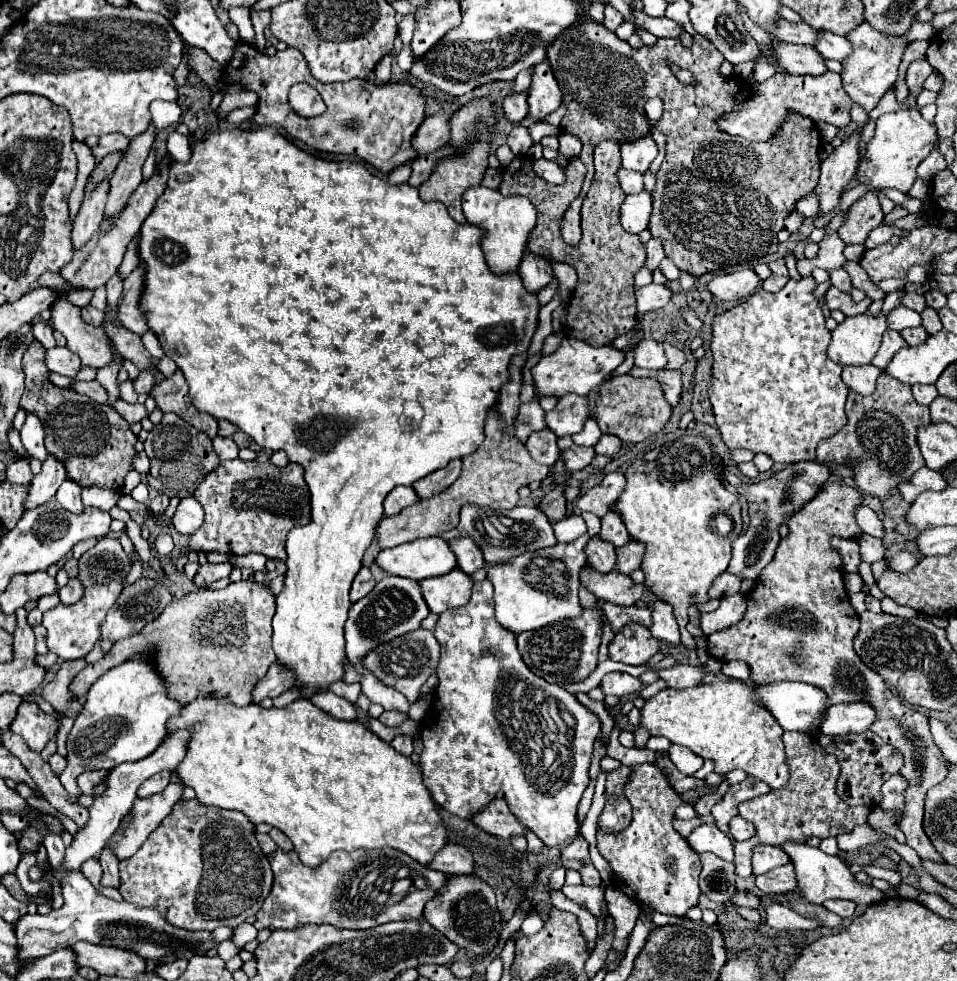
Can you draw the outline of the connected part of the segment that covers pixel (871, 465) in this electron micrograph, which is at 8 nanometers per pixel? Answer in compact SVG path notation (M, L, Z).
M881 373L871 397L849 393L845 415L847 425L817 445L817 459L823 463L845 463L849 457L855 457L859 461L853 467L857 489L873 497L887 497L889 491L897 489L899 483L909 481L911 475L925 465L915 435L917 427L927 425L931 417L929 409L913 399L907 383L895 381L895 377Z

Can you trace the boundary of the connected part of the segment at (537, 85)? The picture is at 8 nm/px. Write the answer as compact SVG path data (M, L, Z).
M541 61L531 71L527 103L529 103L529 115L539 121L561 105L561 91L547 61Z

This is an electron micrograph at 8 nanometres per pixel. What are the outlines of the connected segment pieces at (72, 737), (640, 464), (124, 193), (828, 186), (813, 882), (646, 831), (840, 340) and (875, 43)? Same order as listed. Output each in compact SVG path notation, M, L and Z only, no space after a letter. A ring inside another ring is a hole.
M137 655L129 661L109 669L87 691L81 713L75 717L73 729L67 735L67 767L59 775L63 787L73 793L75 777L85 771L107 769L125 761L139 761L151 755L165 739L165 723L169 717L179 715L181 703L167 697L161 675L149 657Z
M683 435L673 443L661 443L653 451L645 453L641 459L633 461L627 471L627 485L615 503L615 511L625 523L629 537L645 545L645 555L641 571L645 575L645 585L663 601L673 605L673 613L679 623L681 642L687 649L697 649L695 639L687 631L687 607L693 603L709 601L709 587L721 575L731 559L731 543L741 535L741 509L737 497L723 487L723 483L713 473L715 451L705 437ZM723 513L733 519L733 529L727 535L719 535L715 527L715 517Z
M149 123L149 127L139 133L139 137L133 137L129 141L129 147L125 149L113 179L111 179L111 191L105 207L105 217L115 217L123 207L127 205L127 199L141 183L141 167L149 155L149 149L155 141L155 125Z
M861 131L849 135L833 153L821 161L821 177L819 177L819 201L821 211L831 211L839 205L843 187L851 181L857 171L861 151L859 151Z
M785 841L781 849L791 857L791 863L795 865L797 889L799 889L799 893L803 893L803 899L807 903L821 905L827 899L851 899L851 901L867 907L867 905L873 905L883 899L883 893L879 889L873 889L871 885L859 885L855 881L855 877L851 875L851 871L847 869L847 865L839 857L827 855L817 847L811 847L805 843L793 843L793 841Z
M643 763L643 765L635 765L633 773L629 777L629 783L625 785L625 795L633 805L633 821L627 829L623 829L621 833L597 833L597 849L603 855L603 859L611 865L613 875L619 883L623 883L625 887L621 887L633 901L637 901L639 905L645 905L653 911L659 913L667 913L667 915L685 915L687 909L695 907L699 901L699 885L697 885L697 877L701 871L701 861L699 855L689 847L689 843L673 829L671 819L675 817L675 809L679 805L683 805L683 801L679 799L677 791L669 785L667 777L651 763Z
M893 291L887 293L883 301L883 309L879 315L855 315L855 317L845 317L843 323L839 323L831 331L831 343L829 343L829 357L839 363L839 365L869 365L871 359L875 357L879 345L881 345L881 335L887 329L887 313L893 311L901 303L903 291Z
M915 21L909 29L909 33L905 37L887 37L883 33L877 33L871 25L861 23L859 27L855 27L847 39L853 45L853 53L851 57L845 57L841 61L843 65L843 87L847 91L847 95L851 97L851 101L859 103L865 111L871 111L879 99L887 93L887 89L891 89L895 85L897 79L897 69L901 63L901 55L911 42L916 40L930 40L935 33L933 25L929 22Z

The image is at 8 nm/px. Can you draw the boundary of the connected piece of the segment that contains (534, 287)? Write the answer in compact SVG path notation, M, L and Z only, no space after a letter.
M525 253L521 265L519 265L519 277L523 281L523 287L529 293L539 293L541 289L545 289L551 279L553 279L553 271L551 271L551 263L547 263L543 257L539 255L531 255Z

